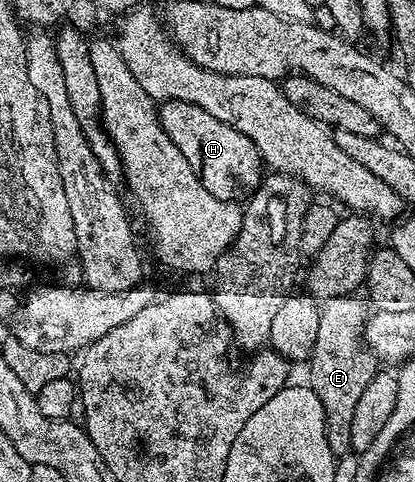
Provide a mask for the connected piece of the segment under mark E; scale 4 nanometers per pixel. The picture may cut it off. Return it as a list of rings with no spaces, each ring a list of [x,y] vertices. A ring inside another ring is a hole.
[[[359,295],[346,297],[334,297],[322,302],[319,314],[321,315],[321,327],[317,327],[317,343],[313,343],[313,351],[309,358],[311,365],[310,389],[315,392],[317,399],[321,399],[321,407],[325,411],[325,435],[329,439],[329,451],[333,451],[336,459],[352,452],[352,424],[353,414],[357,408],[357,399],[365,392],[369,379],[373,379],[375,373],[380,372],[381,365],[374,353],[363,344],[363,328],[369,316],[368,306],[359,298]]]

